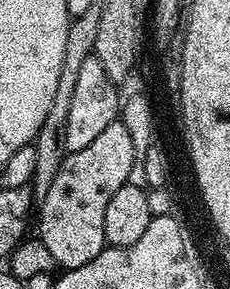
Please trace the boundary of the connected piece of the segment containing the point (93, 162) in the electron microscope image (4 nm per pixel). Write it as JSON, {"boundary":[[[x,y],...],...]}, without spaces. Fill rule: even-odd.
{"boundary":[[[120,119],[110,123],[82,151],[74,151],[65,156],[50,191],[39,202],[40,233],[38,239],[46,243],[50,255],[54,255],[61,270],[77,269],[82,263],[90,263],[105,249],[104,221],[106,206],[114,191],[128,184],[130,169],[134,164],[133,140]]]}

